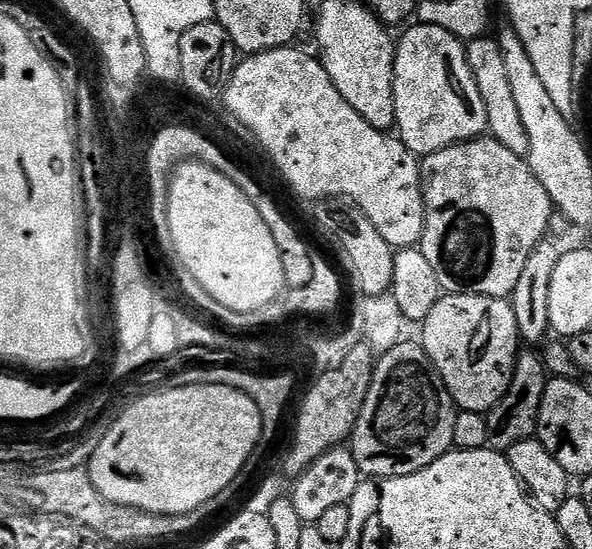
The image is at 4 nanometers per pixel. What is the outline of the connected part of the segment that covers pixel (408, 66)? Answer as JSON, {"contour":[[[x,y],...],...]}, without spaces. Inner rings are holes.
{"contour":[[[419,23],[413,25],[413,29],[406,30],[396,41],[396,58],[394,59],[394,111],[396,112],[396,124],[394,129],[399,136],[400,142],[402,142],[411,153],[427,155],[434,151],[442,151],[451,145],[459,145],[462,141],[471,141],[474,137],[485,136],[485,134],[488,133],[486,103],[482,103],[482,95],[478,95],[478,83],[474,83],[474,75],[468,66],[468,55],[465,42],[442,27],[422,25]]]}

